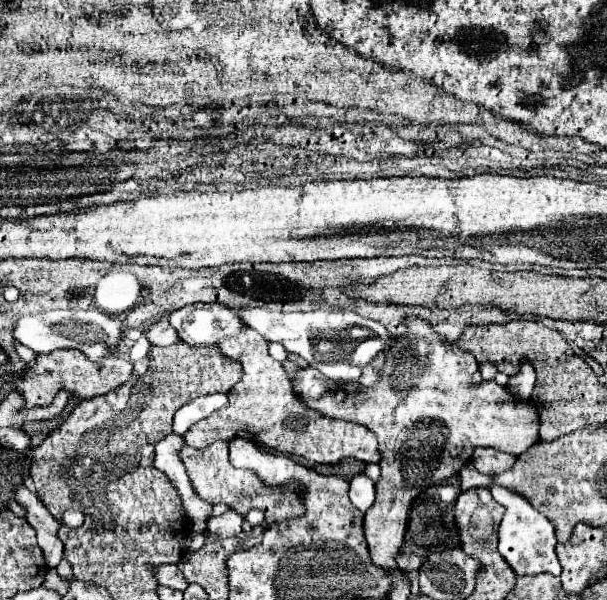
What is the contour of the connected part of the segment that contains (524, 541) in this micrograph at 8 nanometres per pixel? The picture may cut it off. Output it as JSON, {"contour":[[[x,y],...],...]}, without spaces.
{"contour":[[[492,483],[491,494],[497,502],[504,507],[504,519],[500,522],[498,529],[498,549],[500,555],[508,561],[508,565],[516,571],[516,575],[538,575],[538,573],[550,573],[550,575],[560,575],[560,563],[554,551],[556,545],[556,535],[554,535],[554,525],[544,517],[540,511],[536,511],[524,497],[516,495],[516,492],[504,489],[496,483]]]}

